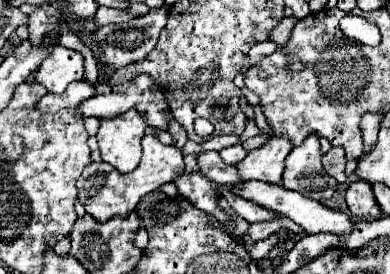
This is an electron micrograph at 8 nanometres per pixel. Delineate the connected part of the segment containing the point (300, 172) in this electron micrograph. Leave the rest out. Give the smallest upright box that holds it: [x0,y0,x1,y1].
[282,134,338,202]

